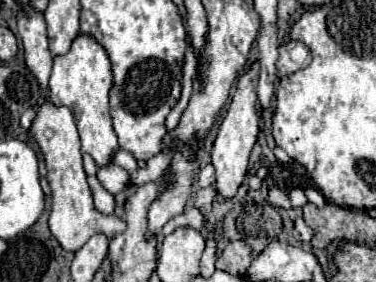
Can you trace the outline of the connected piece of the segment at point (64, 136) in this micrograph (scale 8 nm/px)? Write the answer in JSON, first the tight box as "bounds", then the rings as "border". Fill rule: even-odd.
{"bounds":[31,101,123,253],"border":[[[47,101],[37,109],[37,117],[31,125],[31,133],[45,155],[47,179],[49,179],[49,187],[53,193],[49,229],[51,229],[51,235],[59,241],[59,245],[65,251],[75,253],[89,241],[89,237],[97,233],[107,231],[107,237],[111,237],[123,231],[121,219],[115,219],[115,215],[103,215],[93,205],[91,189],[87,185],[87,175],[83,171],[83,161],[81,161],[81,151],[79,151],[81,145],[79,145],[79,135],[77,135],[73,113],[67,107],[55,107],[53,103]]]}

